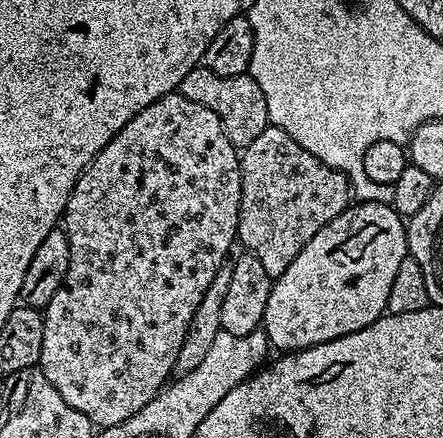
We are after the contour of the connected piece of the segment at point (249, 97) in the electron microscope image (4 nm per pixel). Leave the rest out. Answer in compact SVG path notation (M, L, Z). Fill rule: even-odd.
M201 65L190 69L190 73L182 77L178 91L190 101L198 101L198 105L206 105L206 109L218 113L218 121L222 121L226 137L238 149L248 147L250 141L254 141L254 137L258 137L258 133L270 125L266 113L266 97L262 97L262 89L258 89L258 81L254 81L251 74L222 77Z

